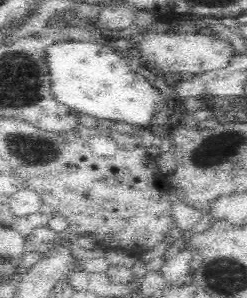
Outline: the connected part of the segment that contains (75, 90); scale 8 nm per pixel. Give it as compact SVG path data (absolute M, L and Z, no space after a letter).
M72 38L65 42L53 42L45 48L45 61L55 100L78 113L147 126L158 107L164 105L159 103L165 97L158 89L141 74L136 74L126 55L110 44L99 46Z

